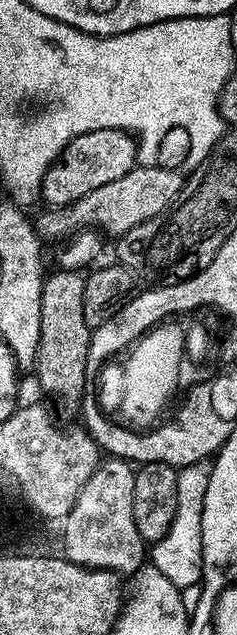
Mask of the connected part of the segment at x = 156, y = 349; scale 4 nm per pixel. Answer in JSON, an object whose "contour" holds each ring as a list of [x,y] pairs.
{"contour":[[[169,319],[151,327],[127,352],[125,356],[125,359],[127,359],[123,367],[118,364],[118,361],[112,361],[105,364],[99,372],[100,385],[96,397],[100,408],[106,414],[117,417],[127,427],[133,427],[135,430],[141,431],[153,428],[162,417],[160,415],[178,385],[182,359],[184,360],[186,355],[186,329],[184,325],[181,326],[176,322],[178,321]]]}

